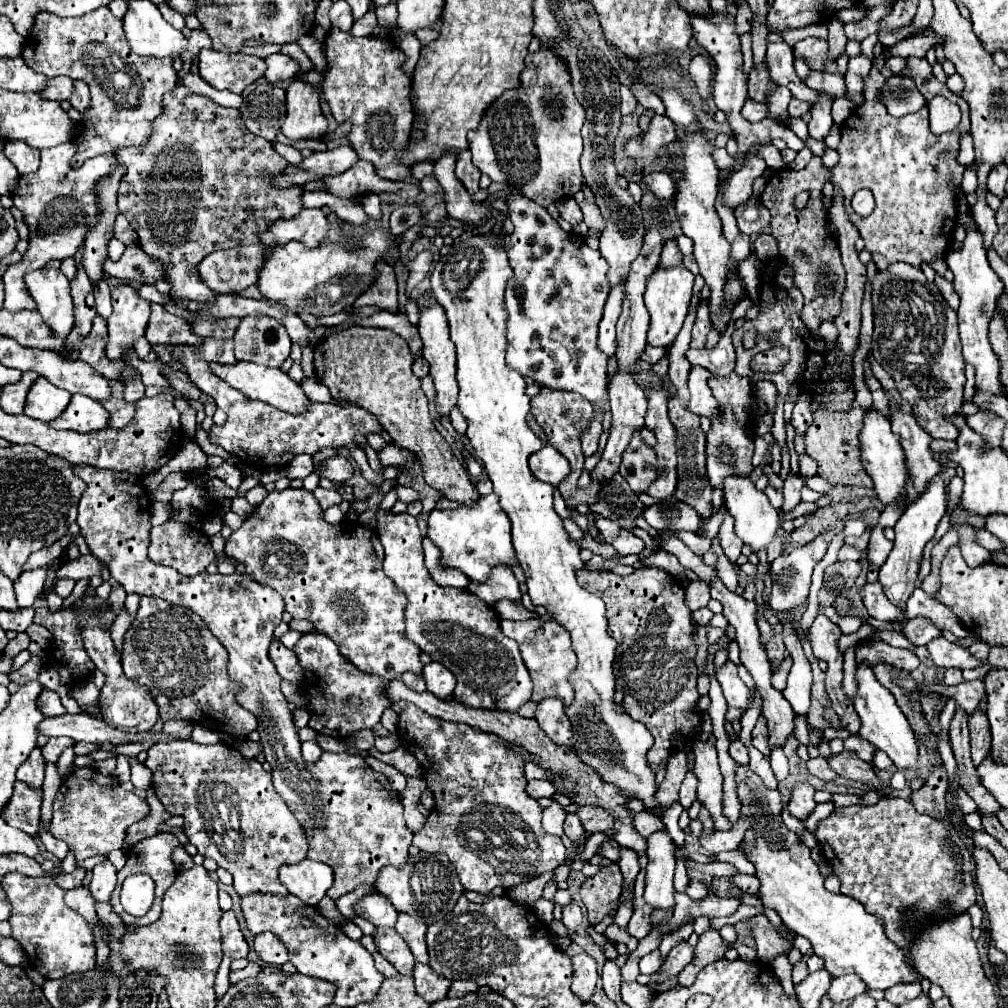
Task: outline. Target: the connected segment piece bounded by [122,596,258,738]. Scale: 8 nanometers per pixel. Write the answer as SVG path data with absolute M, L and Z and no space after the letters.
M142 596L138 614L124 634L122 666L124 674L146 686L160 708L162 722L190 720L214 732L246 738L256 730L256 718L234 700L236 684L228 680L228 654L208 626L184 606L174 606L160 598Z

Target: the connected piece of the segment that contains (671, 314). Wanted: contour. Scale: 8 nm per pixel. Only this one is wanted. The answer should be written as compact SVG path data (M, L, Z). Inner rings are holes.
M684 264L672 266L672 268L658 266L654 270L654 274L650 274L650 278L646 282L646 292L644 292L644 302L646 302L646 308L652 318L650 330L648 330L648 344L650 346L668 348L674 342L674 338L680 332L680 326L686 318L688 306L690 306L692 282L694 282L694 274L688 268L684 268Z

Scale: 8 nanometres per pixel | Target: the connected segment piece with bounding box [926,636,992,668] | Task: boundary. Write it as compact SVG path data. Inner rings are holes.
M944 636L928 642L926 648L928 648L934 664L940 666L940 668L978 668L978 666L984 666L984 664L988 668L992 668L988 662L972 658L966 648L960 648L952 642L948 642Z

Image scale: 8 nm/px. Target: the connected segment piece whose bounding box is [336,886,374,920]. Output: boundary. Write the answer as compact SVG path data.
M360 886L360 888L356 888L354 892L344 894L342 898L338 898L338 900L336 900L336 906L338 906L340 914L342 914L344 918L352 920L352 918L356 916L356 912L354 912L354 908L352 908L354 902L358 902L364 894L370 894L370 892L374 892L374 886Z

